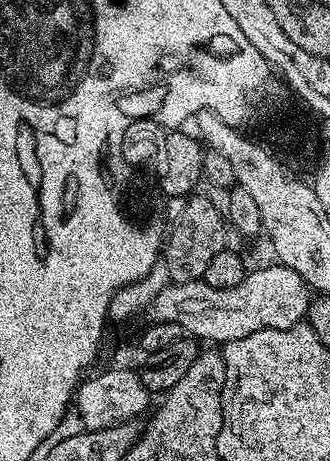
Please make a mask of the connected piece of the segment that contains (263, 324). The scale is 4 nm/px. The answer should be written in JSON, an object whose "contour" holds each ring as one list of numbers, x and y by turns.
{"contour":[[274,264,275,266,263,266,260,270,252,269,233,288,213,288,202,280,198,282,181,282,178,284,168,284,155,297,153,303,153,315,156,322,176,322,183,330,184,335,196,340,208,338,211,344,226,344,233,340,241,340,241,336,249,336,253,332,262,330,290,330,302,323,307,316,307,309,311,307,313,291,297,272,293,272,288,266]]}

